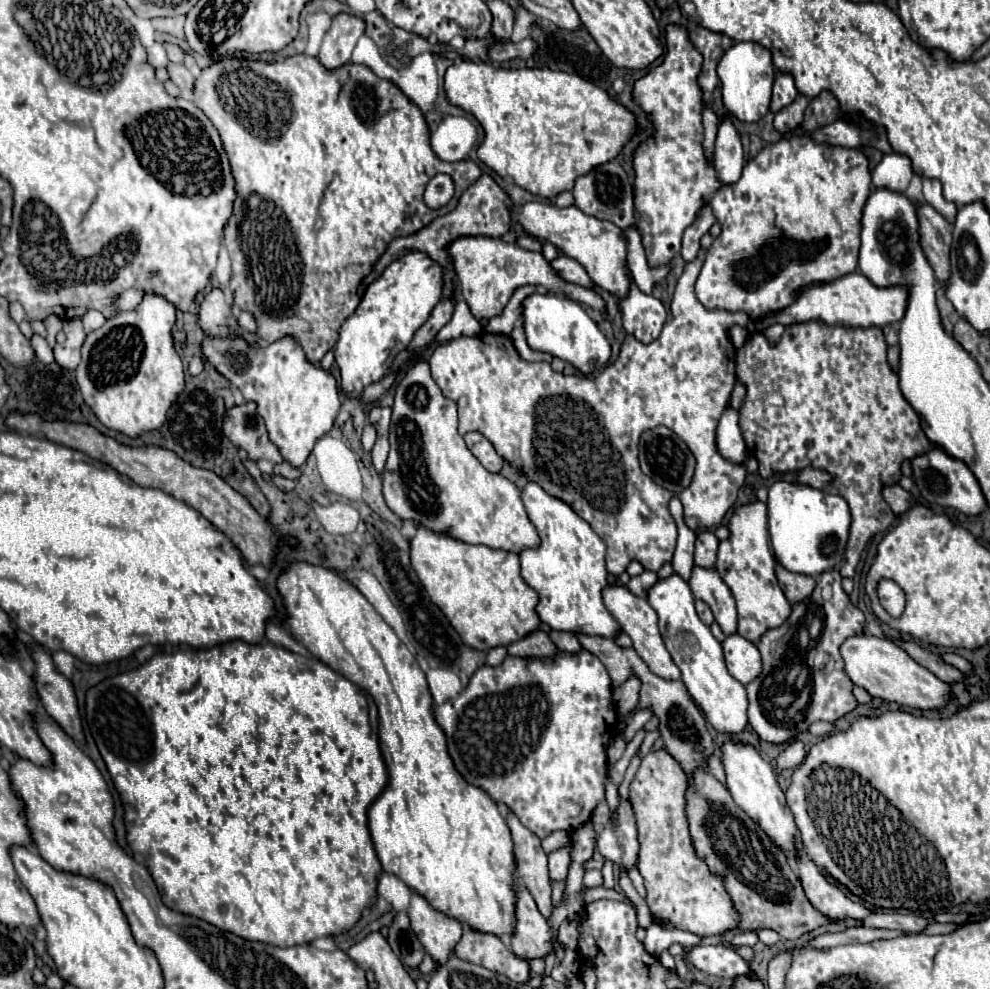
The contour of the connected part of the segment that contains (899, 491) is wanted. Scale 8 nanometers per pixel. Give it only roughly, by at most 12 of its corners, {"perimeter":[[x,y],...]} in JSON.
{"perimeter":[[884,485],[882,497],[894,515],[912,505],[912,495],[900,485]]}

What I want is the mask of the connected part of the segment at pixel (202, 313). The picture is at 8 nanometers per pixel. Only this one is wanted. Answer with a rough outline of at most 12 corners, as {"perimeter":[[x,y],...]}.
{"perimeter":[[222,289],[204,295],[202,357],[256,403],[302,467],[340,395],[292,335],[248,345]]}

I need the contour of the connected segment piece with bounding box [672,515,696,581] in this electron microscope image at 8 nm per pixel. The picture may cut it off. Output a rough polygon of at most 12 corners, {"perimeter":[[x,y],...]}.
{"perimeter":[[676,515],[678,545],[672,567],[688,581],[696,533]]}

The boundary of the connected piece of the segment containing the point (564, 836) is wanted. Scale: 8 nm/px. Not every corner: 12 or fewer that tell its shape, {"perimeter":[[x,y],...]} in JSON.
{"perimeter":[[556,831],[541,841],[545,853],[569,843],[568,833]]}

